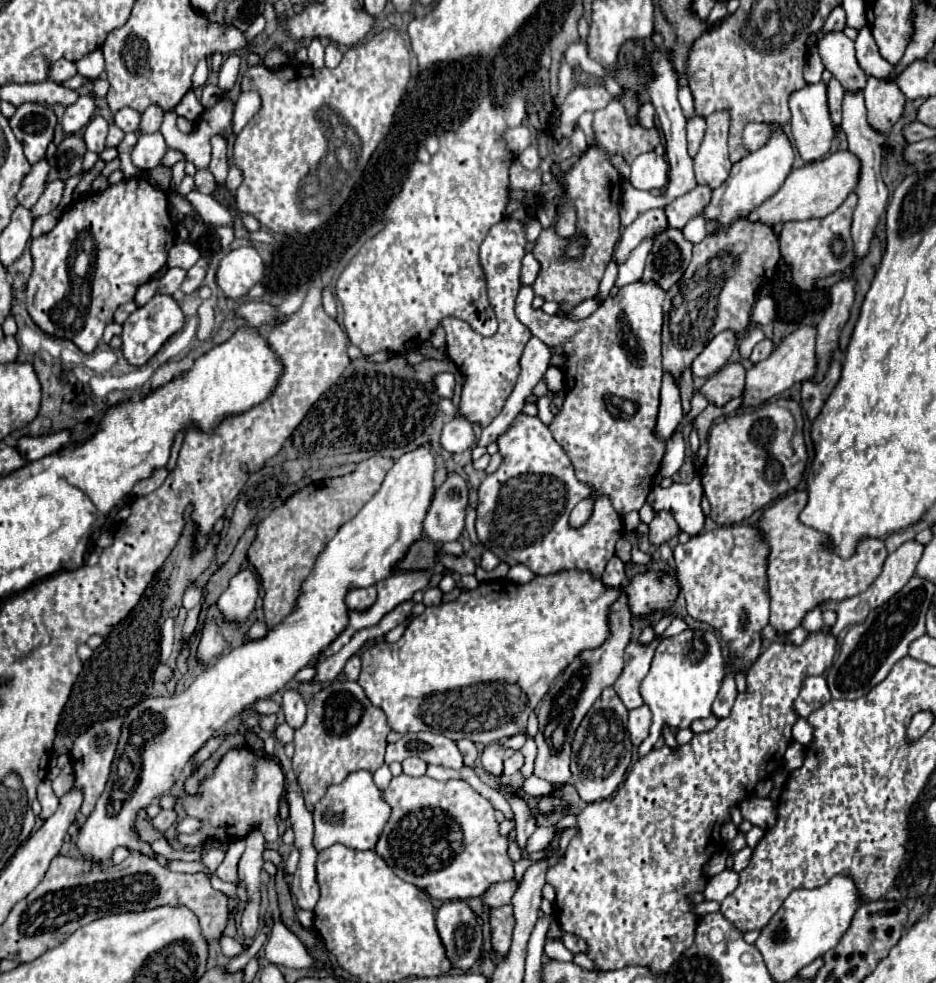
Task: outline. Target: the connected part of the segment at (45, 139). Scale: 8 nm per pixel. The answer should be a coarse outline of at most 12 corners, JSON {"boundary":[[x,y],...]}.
{"boundary":[[23,103],[9,123],[33,165],[45,159],[53,111]]}

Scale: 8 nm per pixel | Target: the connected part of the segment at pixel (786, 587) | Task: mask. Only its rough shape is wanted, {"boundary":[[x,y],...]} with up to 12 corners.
{"boundary":[[807,491],[759,521],[771,545],[769,623],[779,635],[825,599],[863,593],[881,573],[883,539],[849,559],[799,521]]}

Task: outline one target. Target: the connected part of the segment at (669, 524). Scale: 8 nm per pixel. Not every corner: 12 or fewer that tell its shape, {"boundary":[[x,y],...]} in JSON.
{"boundary":[[657,511],[651,527],[651,545],[661,545],[679,533],[669,511]]}

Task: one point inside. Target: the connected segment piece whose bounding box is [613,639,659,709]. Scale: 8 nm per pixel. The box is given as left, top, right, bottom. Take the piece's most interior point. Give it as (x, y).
(638, 657)

